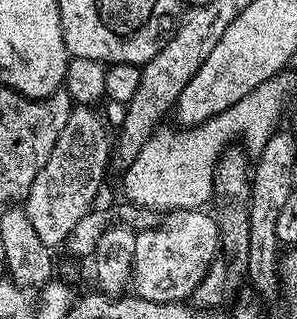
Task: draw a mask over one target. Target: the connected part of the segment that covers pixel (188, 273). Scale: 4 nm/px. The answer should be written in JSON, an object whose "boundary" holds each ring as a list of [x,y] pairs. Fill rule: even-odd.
{"boundary":[[[208,210],[182,211],[174,223],[140,232],[135,241],[131,291],[138,299],[179,303],[188,300],[213,264],[219,236],[217,221]]]}

